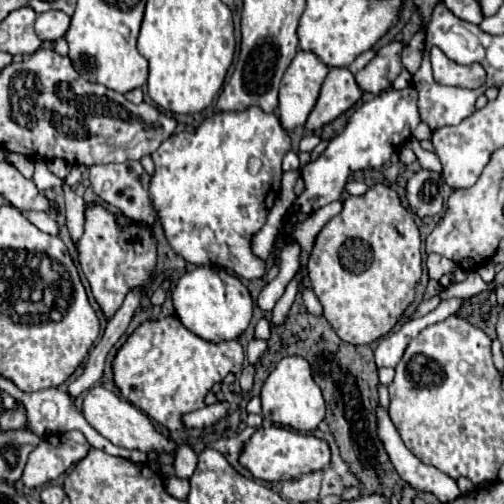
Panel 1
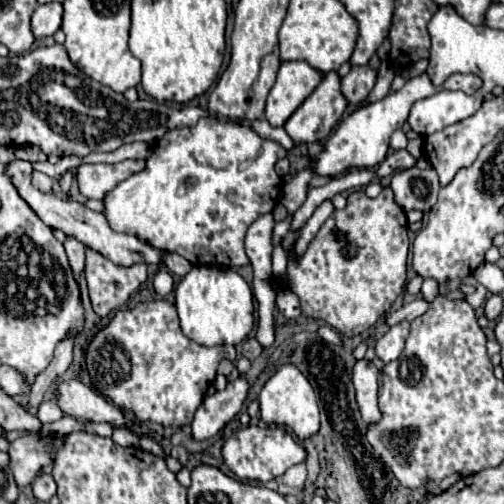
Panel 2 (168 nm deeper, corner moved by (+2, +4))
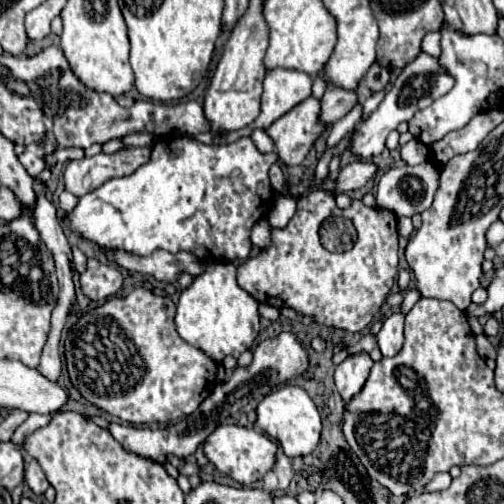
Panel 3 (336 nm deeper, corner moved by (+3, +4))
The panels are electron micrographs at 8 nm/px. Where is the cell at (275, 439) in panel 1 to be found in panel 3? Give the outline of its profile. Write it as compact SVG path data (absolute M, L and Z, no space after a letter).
M219 425L207 439L205 439L205 455L207 459L225 475L235 479L241 485L255 485L275 467L275 455L279 447L277 443L251 427L239 427L239 425Z

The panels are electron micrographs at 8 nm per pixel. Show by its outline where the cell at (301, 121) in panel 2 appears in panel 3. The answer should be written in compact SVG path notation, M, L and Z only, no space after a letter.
M313 95L267 129L275 141L275 151L285 165L301 165L313 143L323 137L325 131L327 125L321 121L321 99Z

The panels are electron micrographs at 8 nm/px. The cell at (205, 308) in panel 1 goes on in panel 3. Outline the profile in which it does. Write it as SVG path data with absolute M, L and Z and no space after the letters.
M209 263L193 283L181 291L177 303L175 325L181 339L203 349L217 363L225 355L239 357L247 351L259 333L259 303L237 285L237 269L233 263Z

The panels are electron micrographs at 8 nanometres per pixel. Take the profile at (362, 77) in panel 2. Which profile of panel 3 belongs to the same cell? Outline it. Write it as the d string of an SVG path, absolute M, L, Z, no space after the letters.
M329 85L323 99L321 99L321 119L327 127L331 127L337 119L341 119L345 113L353 109L357 103L357 91L355 89L343 89L337 85Z

